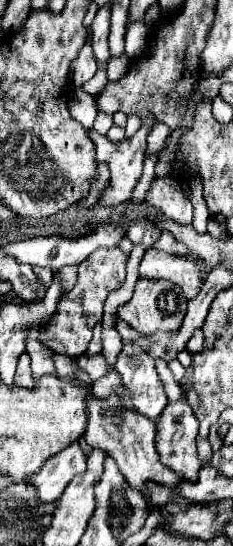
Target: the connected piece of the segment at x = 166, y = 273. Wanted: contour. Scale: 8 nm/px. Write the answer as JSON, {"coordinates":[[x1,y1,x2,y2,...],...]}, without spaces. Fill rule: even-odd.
{"coordinates":[[148,249,140,261,138,267,140,277,144,279,170,279,172,283,180,285,182,291,186,291,186,299,192,299,198,289,202,287,202,275,200,265,194,263,188,257,170,255,166,251]]}

